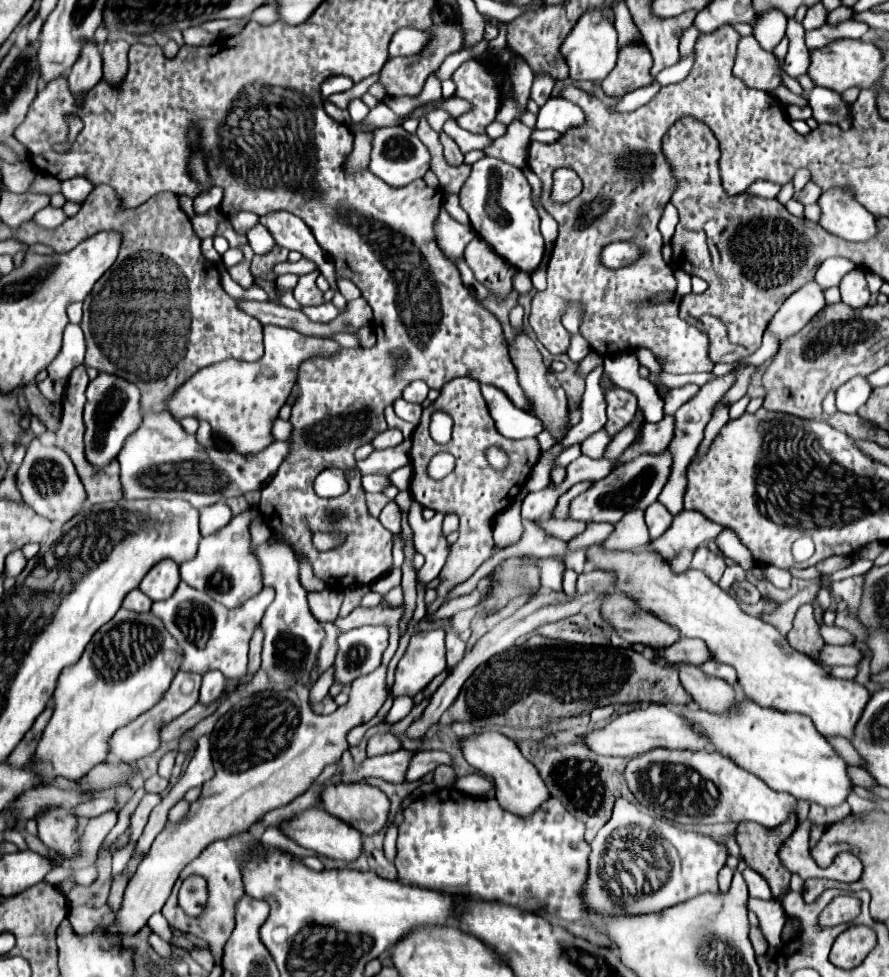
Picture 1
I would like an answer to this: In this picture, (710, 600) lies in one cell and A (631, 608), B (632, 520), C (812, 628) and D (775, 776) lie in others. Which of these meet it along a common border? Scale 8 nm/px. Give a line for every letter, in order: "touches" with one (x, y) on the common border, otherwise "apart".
A: touches (651, 612)
B: touches (620, 550)
C: touches (797, 649)
D: touches (788, 712)

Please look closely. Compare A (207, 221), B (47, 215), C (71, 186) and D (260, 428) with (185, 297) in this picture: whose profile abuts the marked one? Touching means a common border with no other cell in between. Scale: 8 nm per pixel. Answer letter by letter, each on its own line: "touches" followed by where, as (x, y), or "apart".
A: touches (193, 230)
B: touches (48, 228)
C: touches (87, 194)
D: touches (226, 359)

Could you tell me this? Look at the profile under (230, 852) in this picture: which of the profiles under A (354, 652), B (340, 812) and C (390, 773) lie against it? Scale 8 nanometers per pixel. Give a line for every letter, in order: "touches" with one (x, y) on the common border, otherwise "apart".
A: apart
B: apart
C: apart

